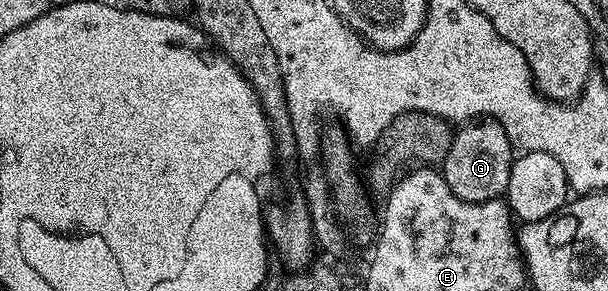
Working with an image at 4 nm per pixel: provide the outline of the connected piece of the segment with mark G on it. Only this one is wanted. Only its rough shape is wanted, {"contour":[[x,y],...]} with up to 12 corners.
{"contour":[[479,117],[455,130],[440,170],[458,197],[505,196],[515,148]]}

